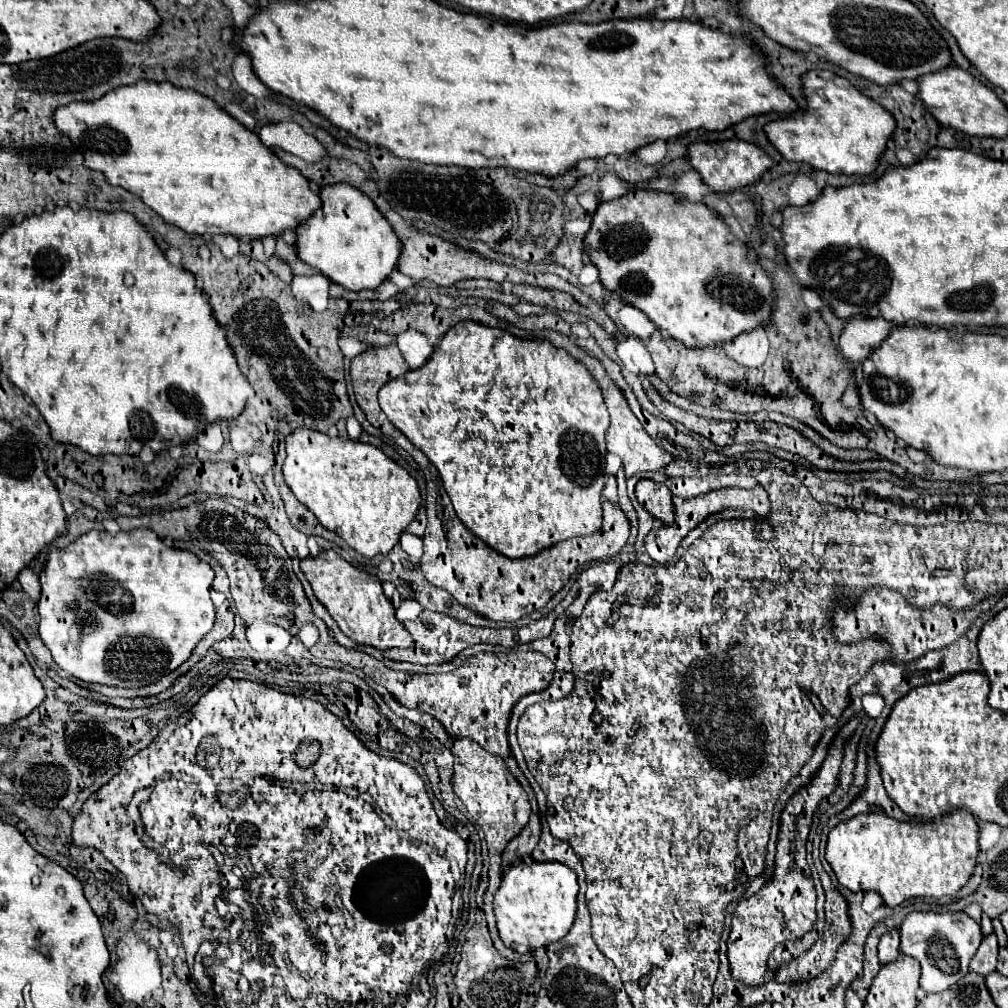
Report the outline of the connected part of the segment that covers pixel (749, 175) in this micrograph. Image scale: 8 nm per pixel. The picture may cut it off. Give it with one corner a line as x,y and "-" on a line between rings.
725,140
725,142
699,142
689,146
691,166
701,174
703,182
713,192
733,192
761,180
761,176
771,168
773,160
755,144
745,140

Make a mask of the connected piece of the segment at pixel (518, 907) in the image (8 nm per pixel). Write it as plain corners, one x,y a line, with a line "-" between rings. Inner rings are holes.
519,862
511,866
495,892
495,916
503,944
519,954
561,940
575,920
577,876
559,862

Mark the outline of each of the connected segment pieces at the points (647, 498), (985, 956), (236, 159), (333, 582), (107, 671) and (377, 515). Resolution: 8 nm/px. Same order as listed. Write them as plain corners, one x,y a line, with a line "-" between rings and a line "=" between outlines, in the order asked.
639,480
635,486
635,496
645,506
645,510
653,514
653,518
661,520
663,524
673,522
675,512
673,512
671,492
667,486
661,486
653,480
=
989,934
989,936
983,936
981,940
981,946
977,948
973,960
971,960
971,970
981,974
981,976
987,976
989,972
995,970
995,964
997,964
997,950
999,950
999,944
997,944
997,936
995,934
=
137,82
131,86
123,86
123,88
115,88
111,92
107,92
103,98
93,100
93,102
71,102
69,106
63,106
55,112
55,126
61,130
61,134
67,134
71,138
71,142
75,142
75,146
85,148
83,156
85,156
85,166
99,170
107,176
107,180
113,186
123,186
125,190
137,194
149,208
153,208
159,216
163,216
165,222
179,226
181,230
185,230
187,234
231,234
237,238
265,238
265,236
281,236
285,230
295,230
299,224
305,222
305,218
309,218
317,208
321,208
321,198
319,194
315,194
309,188
309,180
305,176
299,174
297,168
287,166
285,162
281,162
275,152
271,148
267,148
259,136
251,130
247,130
241,122
237,122
233,116
229,116
221,106
217,106
211,98
195,92
195,90
183,90
173,86
171,82
=
333,550
321,552
319,556
307,556
301,560
301,570
305,578
309,580
317,600
329,610
331,618
337,622
341,632
355,640
357,644
373,646
377,650
389,650
389,648
407,648
411,646
409,632
403,628
401,622
395,618
393,604
385,598
381,580
377,576
371,576
343,558
339,558
=
89,530
87,534
79,536
75,542
71,542
67,548
53,548
49,552
47,564
41,572
41,600
39,600
39,634
41,640
45,642
45,646
51,650
53,660
71,676
83,680
83,682
99,682
99,684
107,684
107,686
121,686
121,688
141,688
141,686
149,686
157,680
161,680
165,674
173,672
175,668
179,668
193,652
193,648
197,646
197,642
211,630
213,622
215,622
215,608
213,602
209,598
209,590
211,590
211,582
213,582
213,570
207,562
203,562
201,558
197,558
193,552
189,550
181,550
181,548
173,548
163,544
163,540
153,532
153,530
131,530
131,532
119,532
119,534
109,534
109,532
99,532
99,530
=
297,428
287,436
287,458
283,464
283,476
297,500
305,504
327,530
339,534
355,552
367,558
387,554
399,542
401,532
415,520
421,504
417,480
397,462
387,458
379,448
363,444
359,440
329,438
327,434
309,428

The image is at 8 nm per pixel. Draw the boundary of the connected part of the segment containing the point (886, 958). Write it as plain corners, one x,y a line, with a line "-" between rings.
889,930
879,942
879,962
889,964
899,956
899,930

